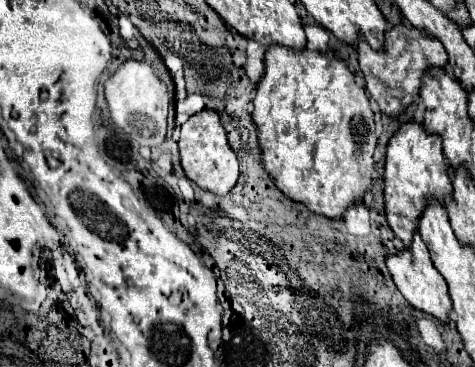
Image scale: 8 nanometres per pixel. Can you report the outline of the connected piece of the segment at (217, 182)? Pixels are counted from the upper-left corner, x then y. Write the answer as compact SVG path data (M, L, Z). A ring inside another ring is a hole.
M204 108L202 112L190 116L188 122L182 124L178 146L180 146L182 168L194 184L198 184L202 190L208 190L218 196L226 196L234 188L238 174L240 174L238 172L238 158L232 152L232 148L228 146L226 130L222 128L220 116L216 114L216 110Z

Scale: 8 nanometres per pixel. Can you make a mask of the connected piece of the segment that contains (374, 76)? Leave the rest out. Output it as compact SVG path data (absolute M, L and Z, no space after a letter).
M394 26L386 32L386 48L382 52L372 50L362 38L358 42L358 60L366 80L366 92L378 102L382 114L396 118L412 104L414 96L420 92L424 72L428 68L444 68L448 54L438 40L418 32L414 26Z

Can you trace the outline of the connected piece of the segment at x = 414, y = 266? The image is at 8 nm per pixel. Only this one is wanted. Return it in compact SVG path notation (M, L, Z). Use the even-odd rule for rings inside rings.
M416 232L414 234L414 240L412 240L412 246L402 250L400 254L394 254L394 256L388 256L386 258L386 264L388 264L388 270L396 282L396 288L402 292L402 296L408 300L410 306L414 306L416 310L422 310L430 316L434 316L436 320L448 324L450 322L450 310L452 310L452 304L450 304L450 296L448 296L448 286L446 286L446 280L440 276L440 272L434 268L432 260L430 260L430 254L428 254L428 248L426 244L422 242L420 234Z

